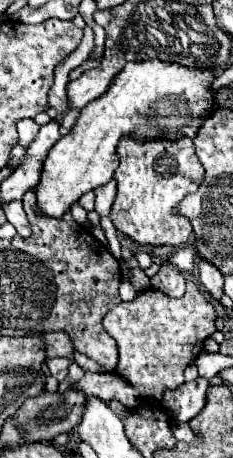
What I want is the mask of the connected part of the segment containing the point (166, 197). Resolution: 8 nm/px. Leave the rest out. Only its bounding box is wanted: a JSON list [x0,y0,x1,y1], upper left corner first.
[110,136,204,246]

